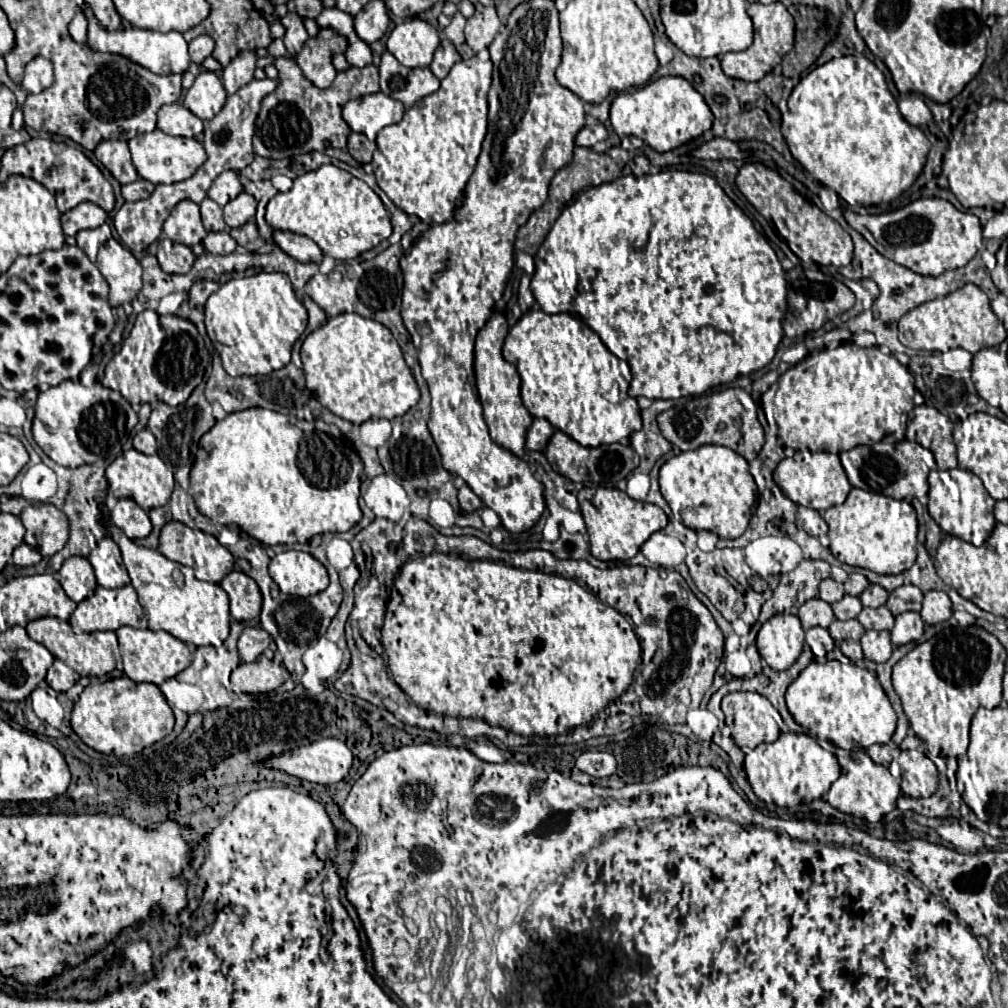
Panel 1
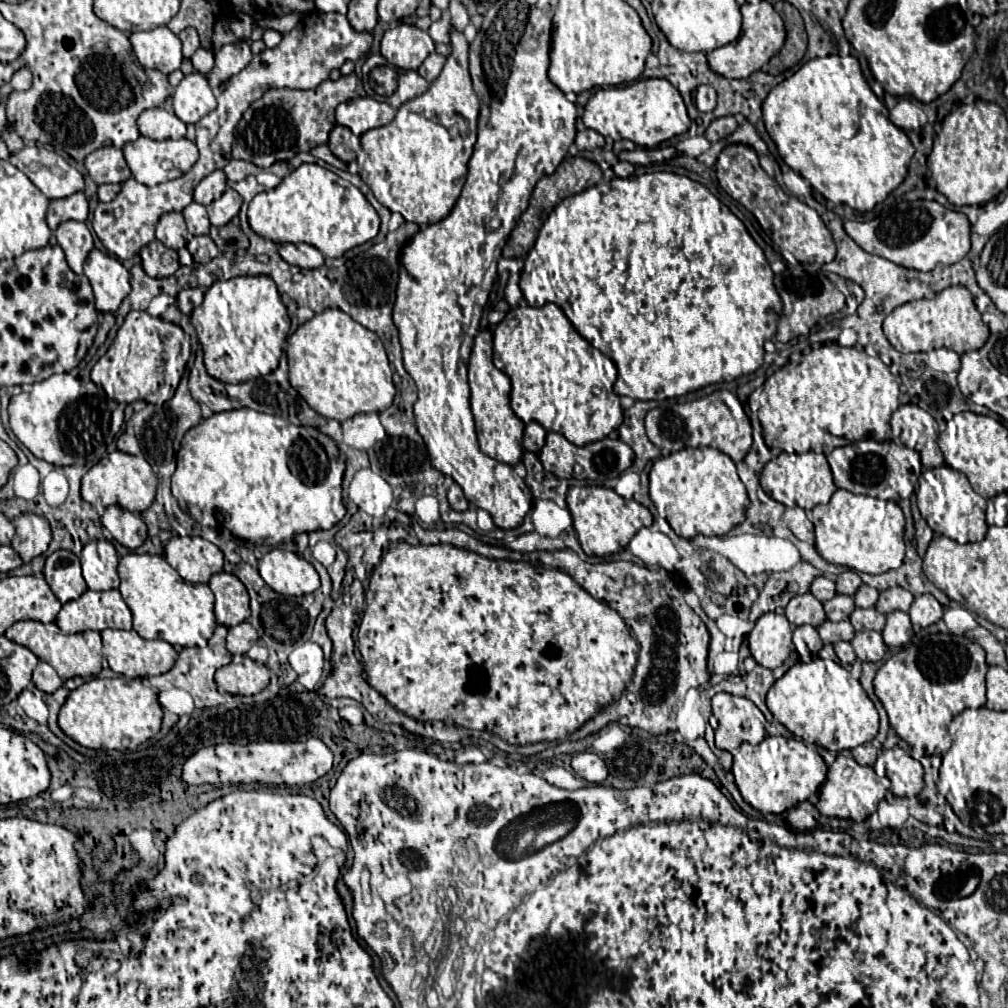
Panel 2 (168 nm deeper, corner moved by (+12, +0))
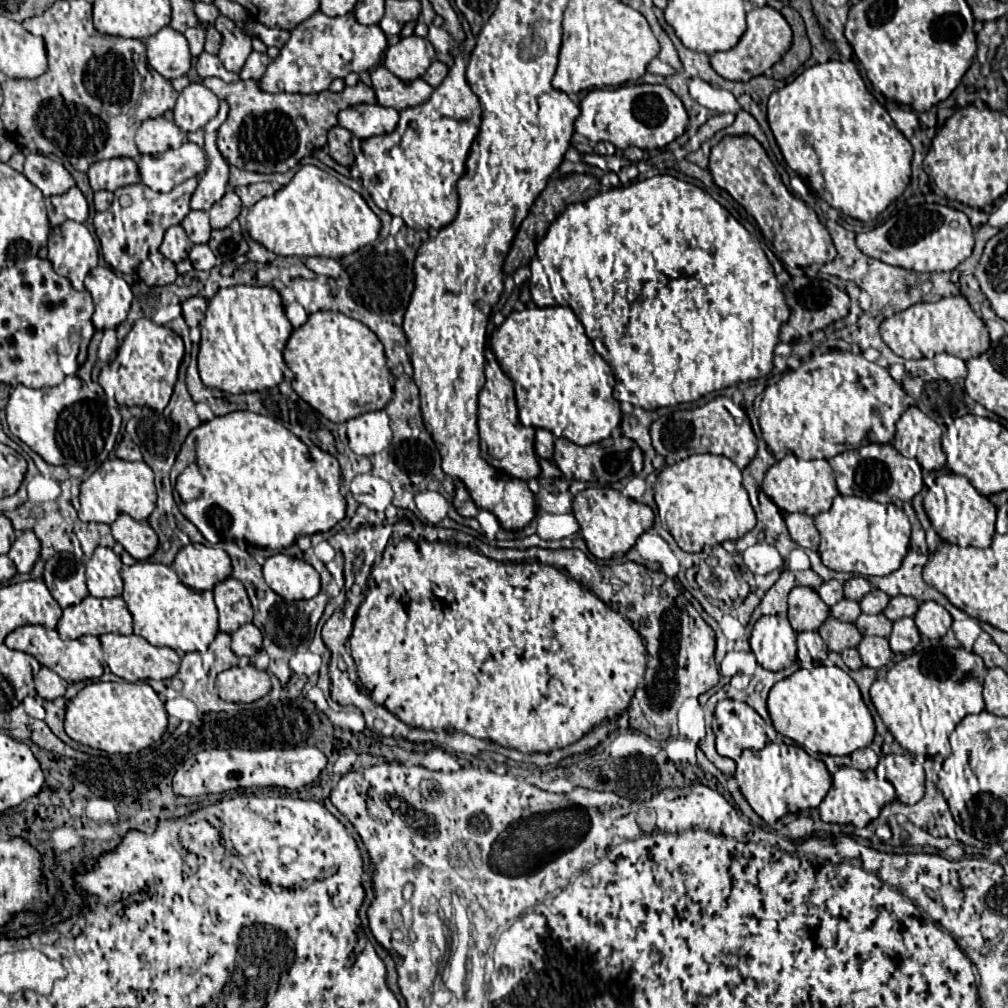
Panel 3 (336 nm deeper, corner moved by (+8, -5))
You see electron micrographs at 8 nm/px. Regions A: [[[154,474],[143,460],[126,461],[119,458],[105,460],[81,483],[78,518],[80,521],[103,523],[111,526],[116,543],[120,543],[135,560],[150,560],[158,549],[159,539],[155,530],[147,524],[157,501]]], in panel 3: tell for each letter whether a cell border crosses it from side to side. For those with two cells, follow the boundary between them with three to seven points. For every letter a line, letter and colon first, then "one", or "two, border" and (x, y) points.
A: two, border (146, 523), (137, 521), (128, 514), (122, 513), (110, 525)

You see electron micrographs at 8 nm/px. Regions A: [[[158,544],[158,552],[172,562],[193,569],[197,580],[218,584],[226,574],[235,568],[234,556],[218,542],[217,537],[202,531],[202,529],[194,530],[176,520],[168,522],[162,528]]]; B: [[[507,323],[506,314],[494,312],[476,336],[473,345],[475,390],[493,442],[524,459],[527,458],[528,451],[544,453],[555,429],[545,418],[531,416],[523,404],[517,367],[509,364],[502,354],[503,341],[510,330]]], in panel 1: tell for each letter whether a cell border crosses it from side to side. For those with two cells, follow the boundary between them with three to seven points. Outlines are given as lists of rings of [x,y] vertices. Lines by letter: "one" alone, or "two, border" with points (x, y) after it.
A: one
B: two, border (534, 418), (525, 435), (525, 447), (528, 450)

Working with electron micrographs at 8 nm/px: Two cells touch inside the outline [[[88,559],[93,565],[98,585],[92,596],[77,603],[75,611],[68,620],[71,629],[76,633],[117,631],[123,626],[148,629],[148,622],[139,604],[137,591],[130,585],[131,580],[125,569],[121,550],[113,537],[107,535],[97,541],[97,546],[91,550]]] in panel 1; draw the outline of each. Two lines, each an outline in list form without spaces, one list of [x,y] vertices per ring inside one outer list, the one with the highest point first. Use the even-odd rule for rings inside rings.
[[[110,535],[97,541],[88,559],[93,565],[98,586],[114,589],[130,585],[121,550]]]
[[[97,585],[95,593],[82,602],[77,603],[76,609],[68,620],[71,629],[76,633],[90,633],[97,631],[117,631],[123,626],[137,629],[148,629],[143,608],[139,604],[137,591],[132,585],[122,588],[107,589]]]

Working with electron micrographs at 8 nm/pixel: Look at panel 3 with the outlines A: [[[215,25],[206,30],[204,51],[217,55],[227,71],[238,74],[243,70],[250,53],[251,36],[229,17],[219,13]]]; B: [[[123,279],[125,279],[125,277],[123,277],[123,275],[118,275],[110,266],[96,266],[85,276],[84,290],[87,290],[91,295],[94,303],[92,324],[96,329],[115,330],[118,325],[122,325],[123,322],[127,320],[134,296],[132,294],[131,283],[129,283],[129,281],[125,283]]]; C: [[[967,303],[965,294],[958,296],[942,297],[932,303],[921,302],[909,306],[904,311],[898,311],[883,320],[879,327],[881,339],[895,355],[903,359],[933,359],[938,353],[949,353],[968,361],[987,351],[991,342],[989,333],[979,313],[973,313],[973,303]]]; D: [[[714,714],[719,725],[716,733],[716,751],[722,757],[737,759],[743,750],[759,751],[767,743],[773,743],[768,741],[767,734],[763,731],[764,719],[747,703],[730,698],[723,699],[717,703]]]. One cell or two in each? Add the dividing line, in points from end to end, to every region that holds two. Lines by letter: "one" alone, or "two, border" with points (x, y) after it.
A: two, border (214, 25), (214, 28), (221, 37), (217, 54)
B: one
C: one
D: one

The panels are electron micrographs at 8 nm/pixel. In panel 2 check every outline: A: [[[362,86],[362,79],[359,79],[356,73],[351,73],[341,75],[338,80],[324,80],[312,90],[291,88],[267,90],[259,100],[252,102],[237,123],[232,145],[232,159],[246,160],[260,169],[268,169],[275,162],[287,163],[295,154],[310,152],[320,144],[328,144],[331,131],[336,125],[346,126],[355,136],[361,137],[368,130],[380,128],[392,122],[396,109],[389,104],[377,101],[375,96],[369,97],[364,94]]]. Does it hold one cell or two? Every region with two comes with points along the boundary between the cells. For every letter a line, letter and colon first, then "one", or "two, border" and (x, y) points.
A: two, border (363, 95), (343, 101), (334, 110), (336, 124)

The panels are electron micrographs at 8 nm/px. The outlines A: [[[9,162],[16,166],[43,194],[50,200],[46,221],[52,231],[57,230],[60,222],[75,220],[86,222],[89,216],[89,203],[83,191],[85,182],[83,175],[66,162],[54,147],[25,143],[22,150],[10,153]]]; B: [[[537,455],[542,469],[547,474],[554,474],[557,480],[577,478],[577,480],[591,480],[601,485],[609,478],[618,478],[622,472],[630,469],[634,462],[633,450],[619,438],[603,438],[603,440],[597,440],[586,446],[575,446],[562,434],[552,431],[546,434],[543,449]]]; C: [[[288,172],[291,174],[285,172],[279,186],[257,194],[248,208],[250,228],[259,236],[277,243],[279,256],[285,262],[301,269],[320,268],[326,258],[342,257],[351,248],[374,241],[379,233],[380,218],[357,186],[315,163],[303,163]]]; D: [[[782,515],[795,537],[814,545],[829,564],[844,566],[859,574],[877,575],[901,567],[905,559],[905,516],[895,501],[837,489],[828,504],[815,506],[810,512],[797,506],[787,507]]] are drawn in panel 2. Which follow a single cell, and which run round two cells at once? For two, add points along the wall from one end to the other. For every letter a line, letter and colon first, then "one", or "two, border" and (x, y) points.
A: two, border (82, 191), (75, 191), (65, 197), (50, 201)
B: one
C: two, border (278, 244), (283, 242), (310, 243), (325, 258)
D: two, border (809, 512), (807, 517), (813, 525), (814, 544)

